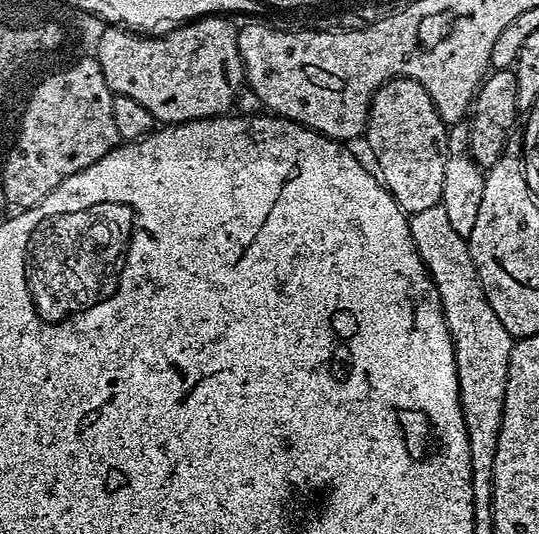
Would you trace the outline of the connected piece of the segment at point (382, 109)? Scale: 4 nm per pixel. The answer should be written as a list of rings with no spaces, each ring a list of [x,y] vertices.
[[[392,77],[374,92],[370,100],[370,114],[366,116],[364,141],[370,144],[370,153],[378,164],[377,172],[386,190],[393,195],[402,212],[409,215],[439,204],[444,187],[444,163],[448,152],[448,126],[438,114],[428,91],[411,77]]]

